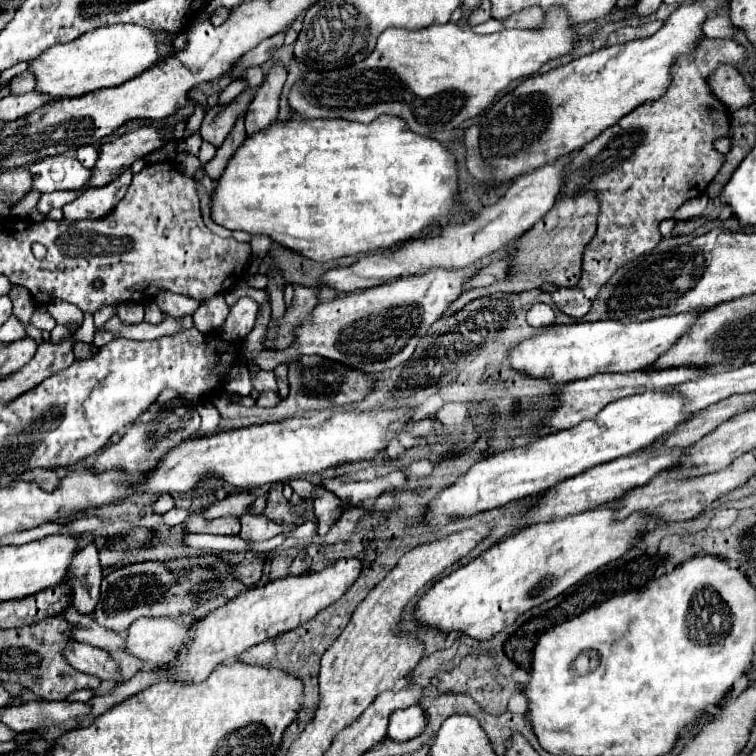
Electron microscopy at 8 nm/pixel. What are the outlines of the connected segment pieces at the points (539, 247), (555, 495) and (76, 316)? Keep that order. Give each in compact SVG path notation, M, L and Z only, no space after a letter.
M587 190L575 196L559 198L555 206L545 214L541 222L537 222L531 230L527 230L521 238L521 250L513 254L513 272L505 282L495 282L495 286L487 288L471 288L445 314L453 314L461 310L467 302L493 294L493 292L523 292L531 288L539 288L545 282L553 282L559 286L577 286L581 280L581 264L583 252L587 244L593 240L597 232L597 218L599 218L599 200L595 190Z
M659 446L659 448L643 450L643 452L625 456L625 458L617 458L615 462L601 464L601 466L589 468L589 470L585 470L573 478L567 478L567 480L559 482L555 488L545 492L543 500L539 504L535 504L535 508L529 512L529 518L525 520L525 524L547 522L549 518L561 518L561 514L577 514L577 510L589 510L589 506L599 506L601 502L617 500L623 494L627 494L629 490L645 486L657 474L663 474L663 472L677 468L681 464L683 456L687 454L687 450L689 448Z
M53 300L47 306L47 310L57 320L57 324L81 324L83 322L83 312L77 306L67 304L63 300Z

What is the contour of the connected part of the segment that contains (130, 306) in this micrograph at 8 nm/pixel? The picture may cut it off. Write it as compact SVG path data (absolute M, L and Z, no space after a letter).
M125 302L125 304L121 304L119 318L125 322L131 322L131 324L141 322L143 320L143 306L135 304L135 302Z

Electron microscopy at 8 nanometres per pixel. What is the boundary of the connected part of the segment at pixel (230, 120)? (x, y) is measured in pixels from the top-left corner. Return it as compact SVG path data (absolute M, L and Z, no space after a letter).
M257 86L247 88L237 98L233 98L229 104L215 104L213 108L209 108L201 122L201 128L199 128L201 138L219 148L223 144L223 140L229 136L229 132L233 130L235 122L247 112L257 90L259 90Z

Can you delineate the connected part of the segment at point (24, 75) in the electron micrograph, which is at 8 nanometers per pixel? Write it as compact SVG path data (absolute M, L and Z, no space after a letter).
M25 70L21 74L17 74L13 80L11 80L11 92L15 94L23 94L23 92L31 92L35 88L35 74Z

